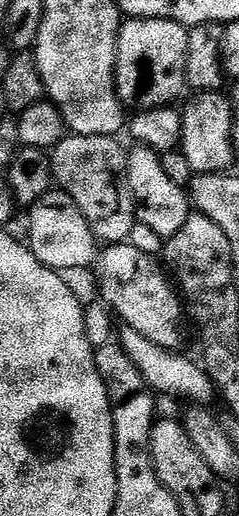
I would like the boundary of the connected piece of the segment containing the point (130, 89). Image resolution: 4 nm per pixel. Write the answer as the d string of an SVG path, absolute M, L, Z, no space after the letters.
M131 18L120 27L119 45L115 48L115 93L119 96L119 102L123 105L124 109L131 110L131 108L136 108L134 111L142 114L145 112L153 112L160 108L166 108L176 103L174 100L182 92L185 92L187 88L187 34L188 29L172 20L137 20Z

